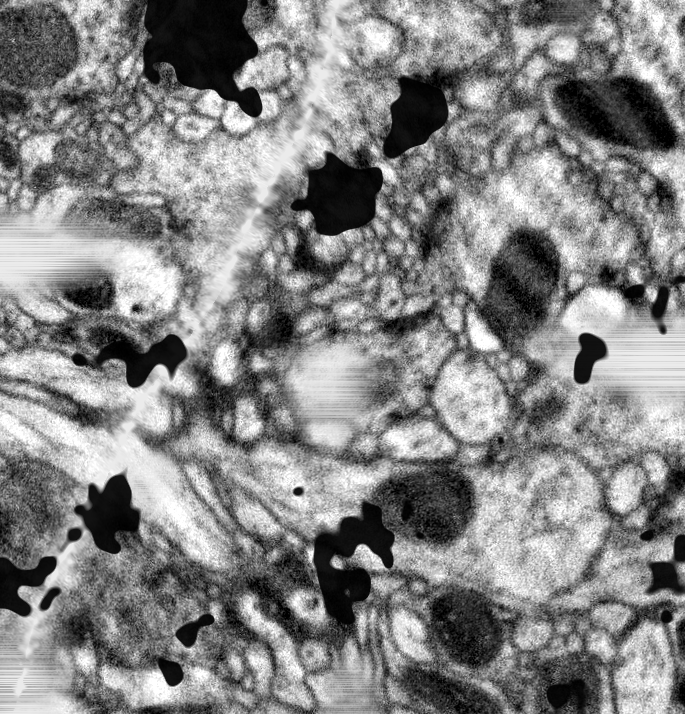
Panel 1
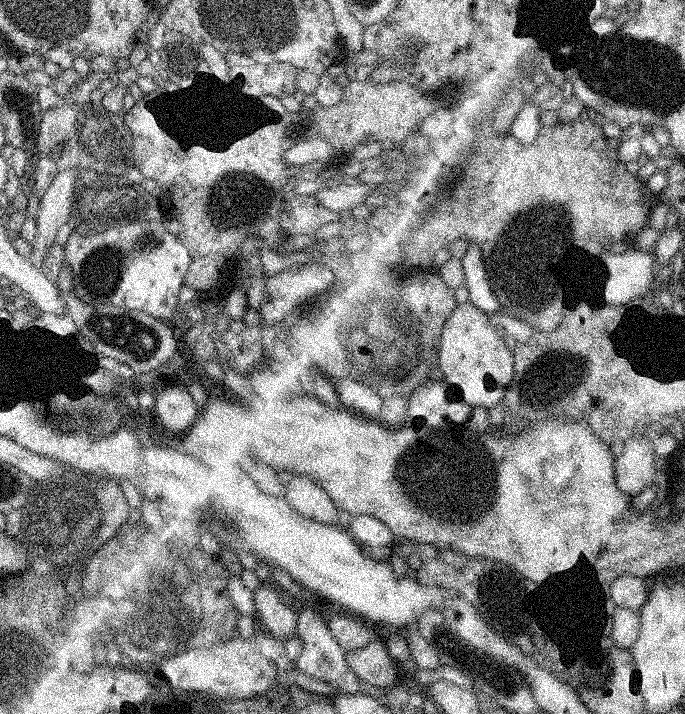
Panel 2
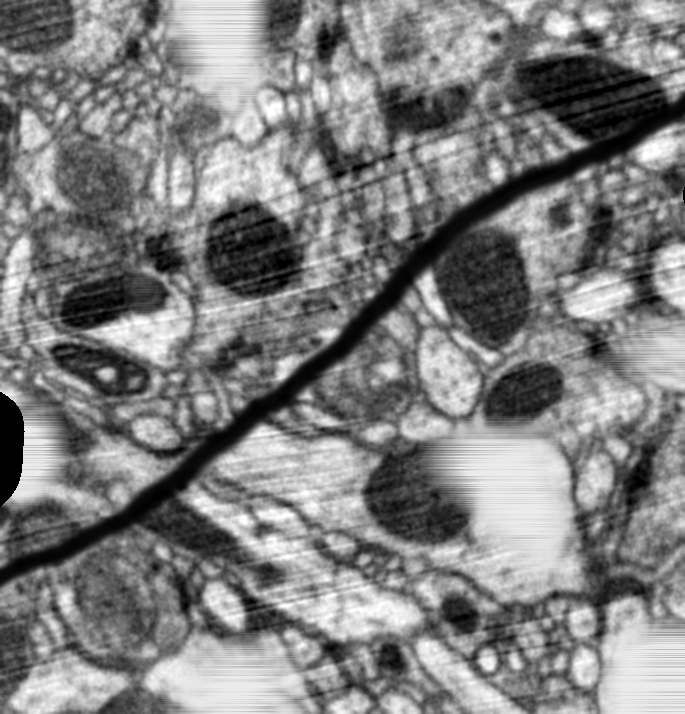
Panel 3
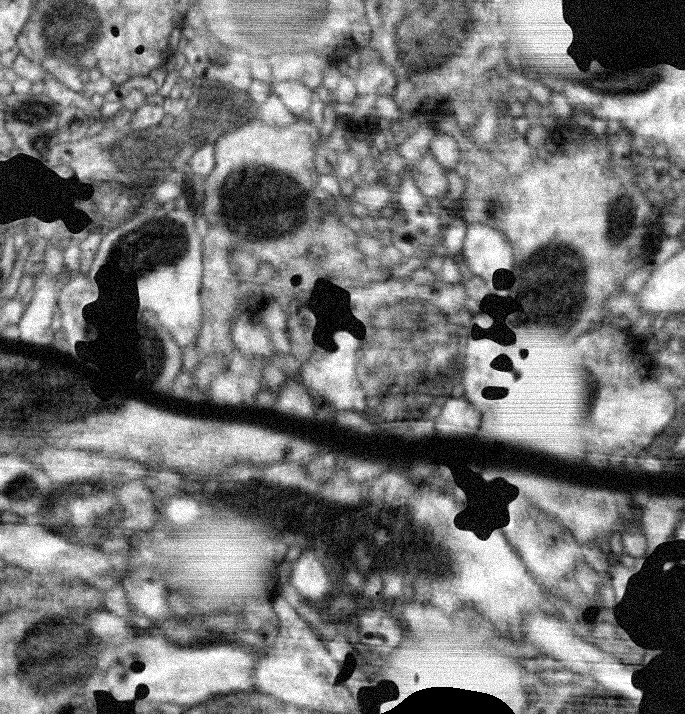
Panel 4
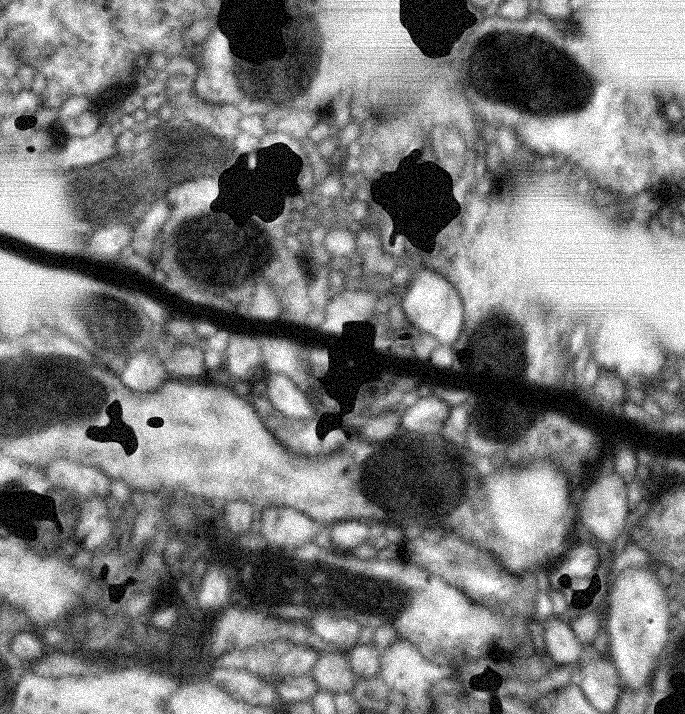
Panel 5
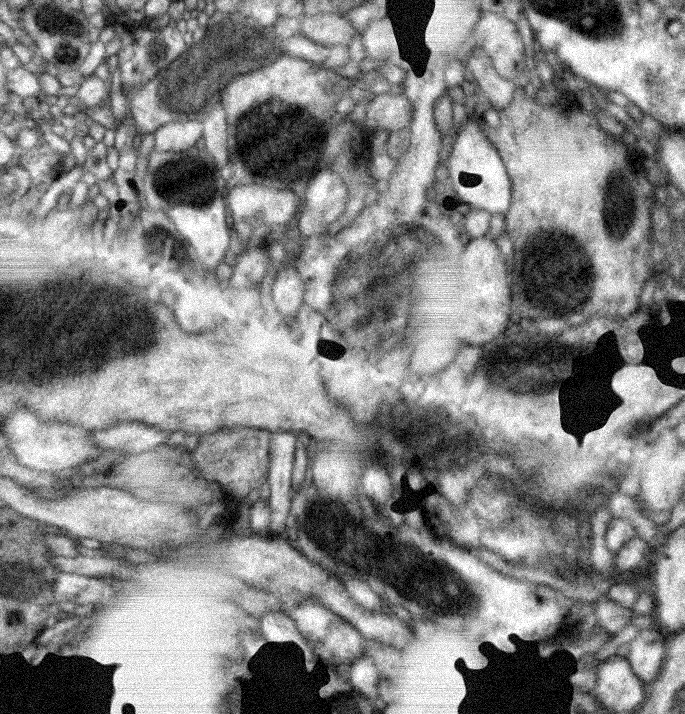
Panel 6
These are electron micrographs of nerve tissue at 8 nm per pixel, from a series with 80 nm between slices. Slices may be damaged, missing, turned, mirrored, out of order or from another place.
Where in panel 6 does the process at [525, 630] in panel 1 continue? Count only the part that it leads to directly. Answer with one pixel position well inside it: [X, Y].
[612, 619]

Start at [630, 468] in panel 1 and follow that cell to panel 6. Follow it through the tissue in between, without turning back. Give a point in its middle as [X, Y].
[664, 481]

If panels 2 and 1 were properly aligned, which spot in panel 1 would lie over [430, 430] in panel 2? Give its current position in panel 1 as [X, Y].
[402, 460]

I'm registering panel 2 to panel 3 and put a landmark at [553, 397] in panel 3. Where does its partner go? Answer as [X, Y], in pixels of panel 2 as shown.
[584, 383]

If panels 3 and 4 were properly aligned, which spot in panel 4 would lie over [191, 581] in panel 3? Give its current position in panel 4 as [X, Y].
[289, 570]

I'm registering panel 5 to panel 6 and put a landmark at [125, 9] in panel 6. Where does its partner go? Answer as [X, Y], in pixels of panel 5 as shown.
[41, 107]

